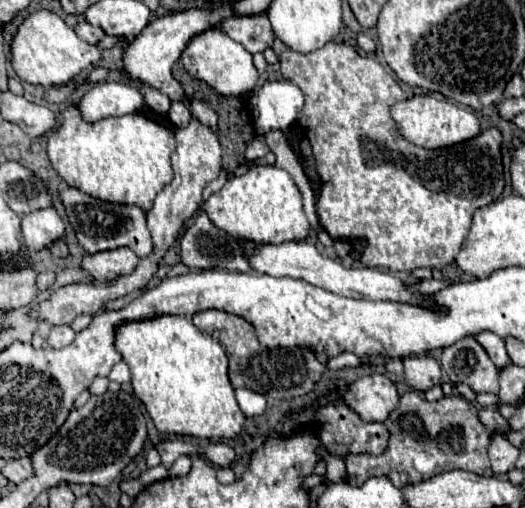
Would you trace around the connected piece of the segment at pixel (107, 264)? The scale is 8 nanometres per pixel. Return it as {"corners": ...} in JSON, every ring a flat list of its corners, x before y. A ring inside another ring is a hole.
{"corners":[[122,246,122,248,114,248,114,250,104,250,104,252,96,252,96,254,88,254,82,260,82,268,98,282,102,280,116,280,122,274,130,274,134,272,134,268,138,266,138,256]]}

